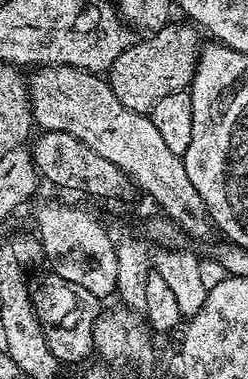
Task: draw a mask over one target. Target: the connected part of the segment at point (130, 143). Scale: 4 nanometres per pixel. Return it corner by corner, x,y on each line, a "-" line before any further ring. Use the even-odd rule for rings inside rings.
50,64
41,66
36,69
34,76
28,77
30,106
33,108
33,118
38,129
47,132
62,132
63,134
71,134
75,138
79,138
83,142
87,142
87,146
91,146
91,150
95,150
95,154
103,154
103,158
107,158
107,162
115,162
115,166
119,166
119,170
123,170
130,180
138,189
141,188
147,195
153,196
153,200
162,208
164,215
172,220
186,237
194,236
195,239
201,240
210,231
214,231
215,225
209,218
209,211
203,202
203,198
199,194
199,190
195,190
195,186
191,186
191,178
187,178
187,170
182,157
177,156
163,142
163,137
159,135
159,130
155,130
155,122
151,122
151,118
144,112
136,112
135,110
127,110
127,106
123,106
123,102
119,102
119,98
115,98
115,90
111,90
108,79
102,78
98,73
88,72
82,68
72,68
71,66
63,66
62,64

